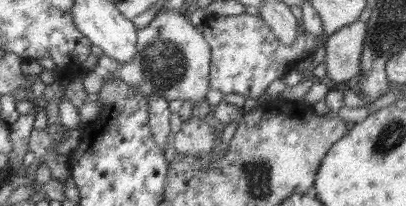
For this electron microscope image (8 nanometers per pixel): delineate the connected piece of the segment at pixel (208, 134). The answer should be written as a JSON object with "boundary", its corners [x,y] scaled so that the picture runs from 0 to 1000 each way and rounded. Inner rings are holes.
{"boundary":[[[488,568],[453,587],[441,641],[429,650],[429,718],[456,752],[505,752],[527,699],[525,617]]]}

